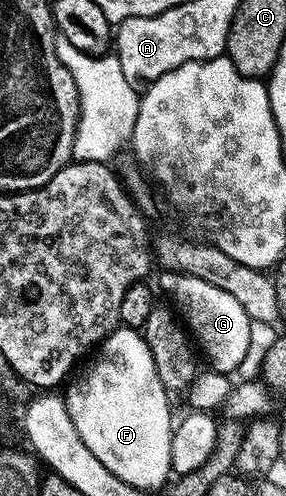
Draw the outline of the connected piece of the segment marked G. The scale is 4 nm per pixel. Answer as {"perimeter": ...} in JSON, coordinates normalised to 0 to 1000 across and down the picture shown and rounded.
{"perimeter":[[[584,546],[563,556],[556,573],[566,585],[605,601],[615,611],[605,613],[619,619],[664,675],[689,694],[696,690],[731,722],[741,748],[797,758],[825,756],[836,738],[871,714],[881,647],[857,621],[815,597],[717,565]]]}

